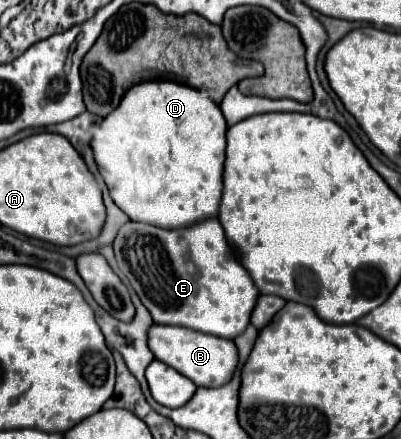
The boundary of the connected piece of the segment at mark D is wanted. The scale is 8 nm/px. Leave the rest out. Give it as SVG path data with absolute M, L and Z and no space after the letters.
M146 81L134 85L120 109L102 121L92 149L114 203L132 221L182 229L218 217L226 131L226 119L208 91L172 81Z

